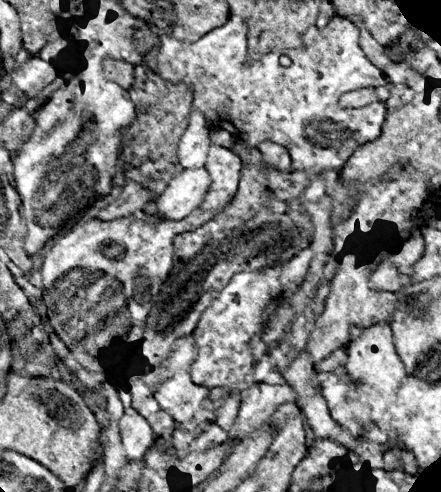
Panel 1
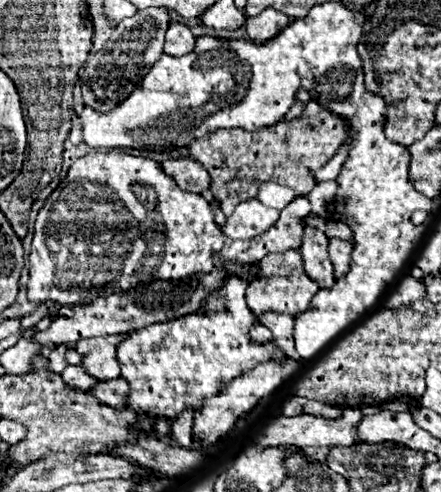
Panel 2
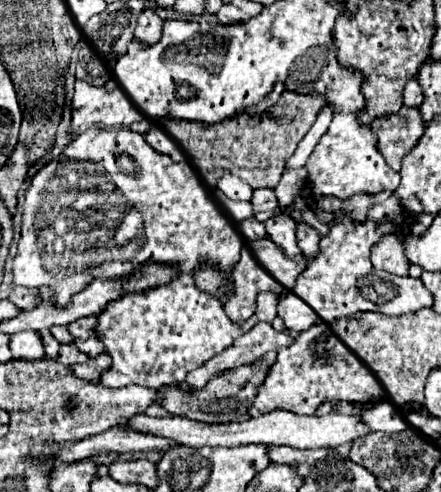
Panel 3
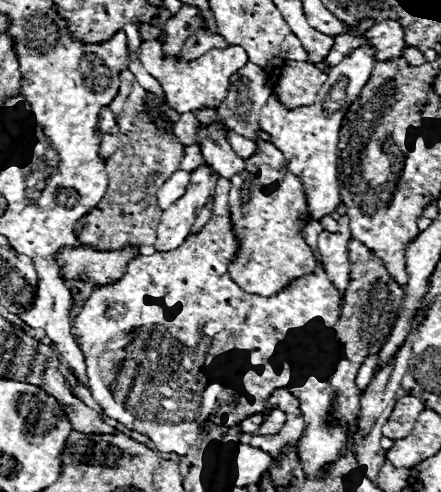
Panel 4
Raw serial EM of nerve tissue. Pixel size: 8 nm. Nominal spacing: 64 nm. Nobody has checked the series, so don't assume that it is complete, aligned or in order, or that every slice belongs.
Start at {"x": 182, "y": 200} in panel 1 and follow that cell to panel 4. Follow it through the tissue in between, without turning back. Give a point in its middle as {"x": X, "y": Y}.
{"x": 174, "y": 228}

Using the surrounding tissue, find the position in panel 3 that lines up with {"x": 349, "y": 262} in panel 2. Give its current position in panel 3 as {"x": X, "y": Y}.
{"x": 320, "y": 248}

